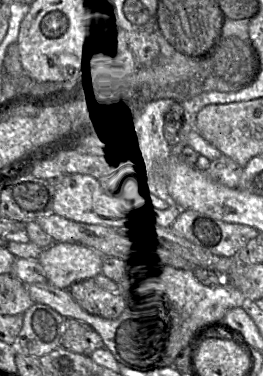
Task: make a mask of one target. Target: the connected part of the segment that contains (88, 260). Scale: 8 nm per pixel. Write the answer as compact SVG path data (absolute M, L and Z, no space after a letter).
M53 243L42 249L38 261L47 281L68 290L74 283L93 279L102 271L104 256L77 243Z

